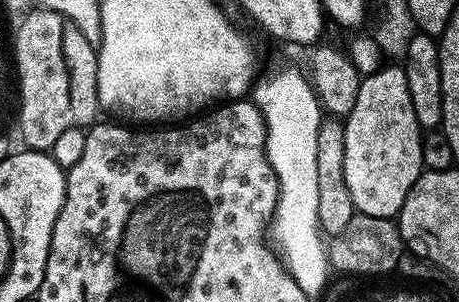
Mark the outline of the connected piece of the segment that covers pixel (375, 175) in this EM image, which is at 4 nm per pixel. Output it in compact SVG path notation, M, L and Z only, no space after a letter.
M389 65L391 66L376 70L374 74L366 75L360 81L357 104L353 104L353 108L345 116L343 131L345 132L345 184L356 211L369 216L394 219L405 204L413 184L423 173L425 163L423 163L422 138L424 135L417 124L417 116L413 116L413 100L409 100L407 71L402 65Z

